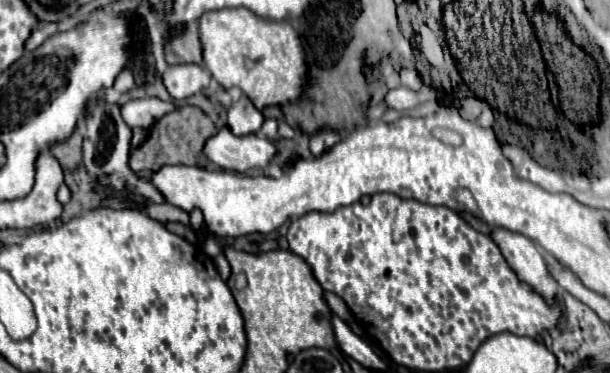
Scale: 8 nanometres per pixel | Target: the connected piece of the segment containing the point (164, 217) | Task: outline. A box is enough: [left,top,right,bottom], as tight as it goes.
[146,202,190,226]

